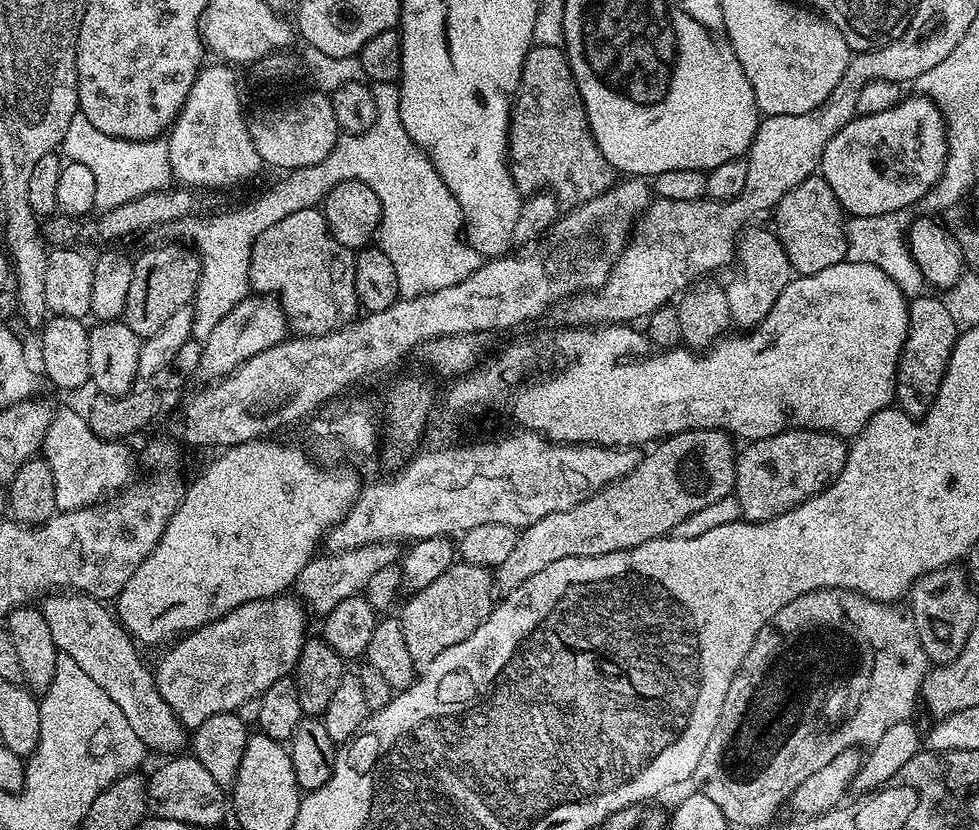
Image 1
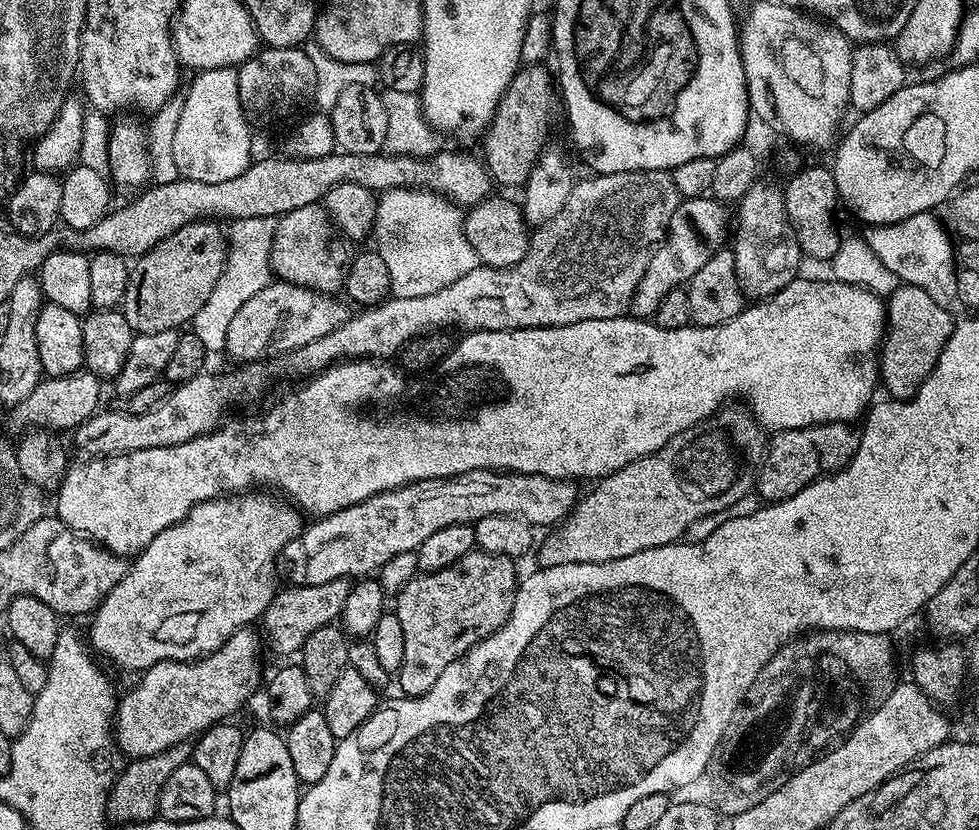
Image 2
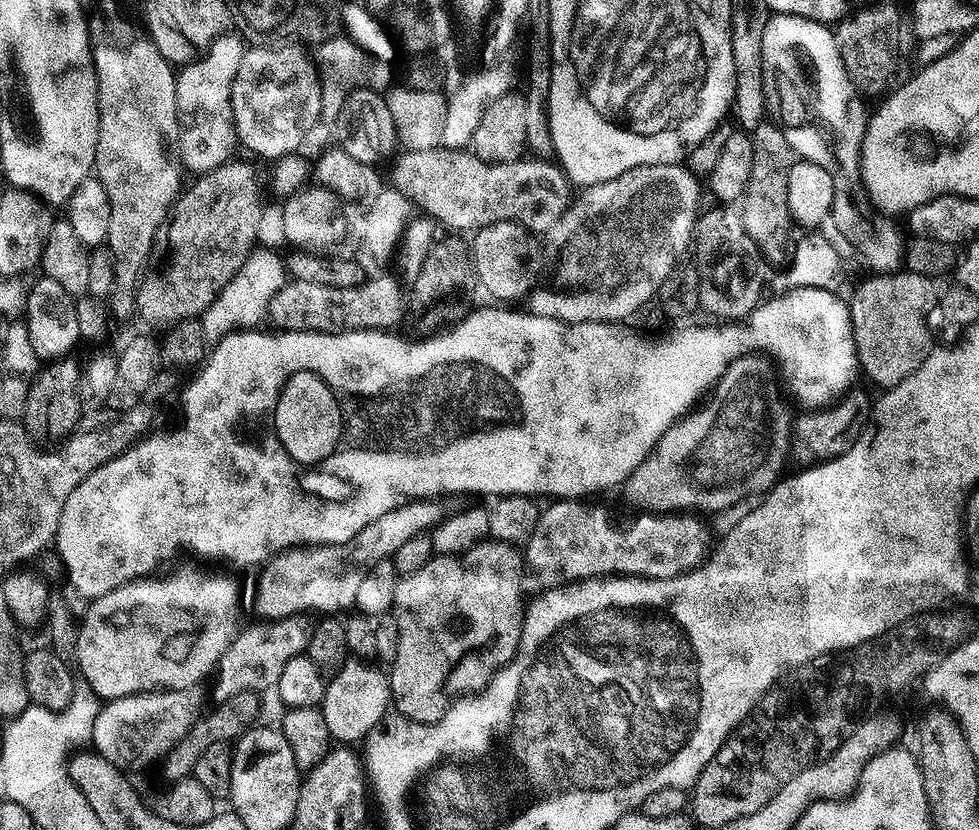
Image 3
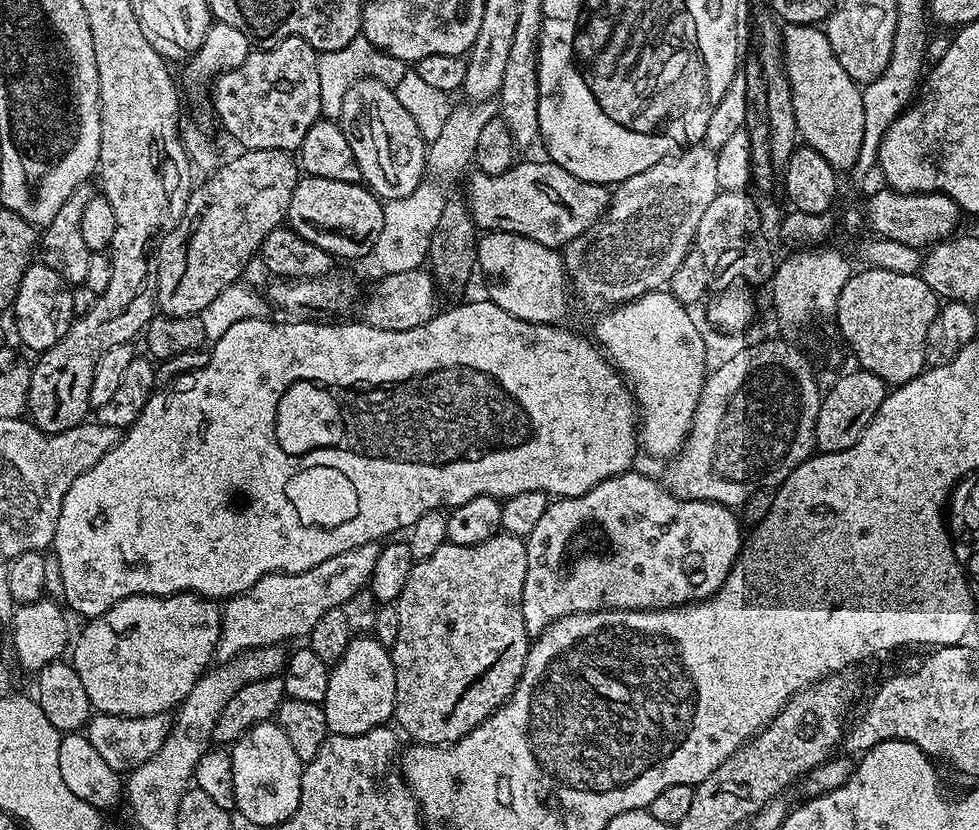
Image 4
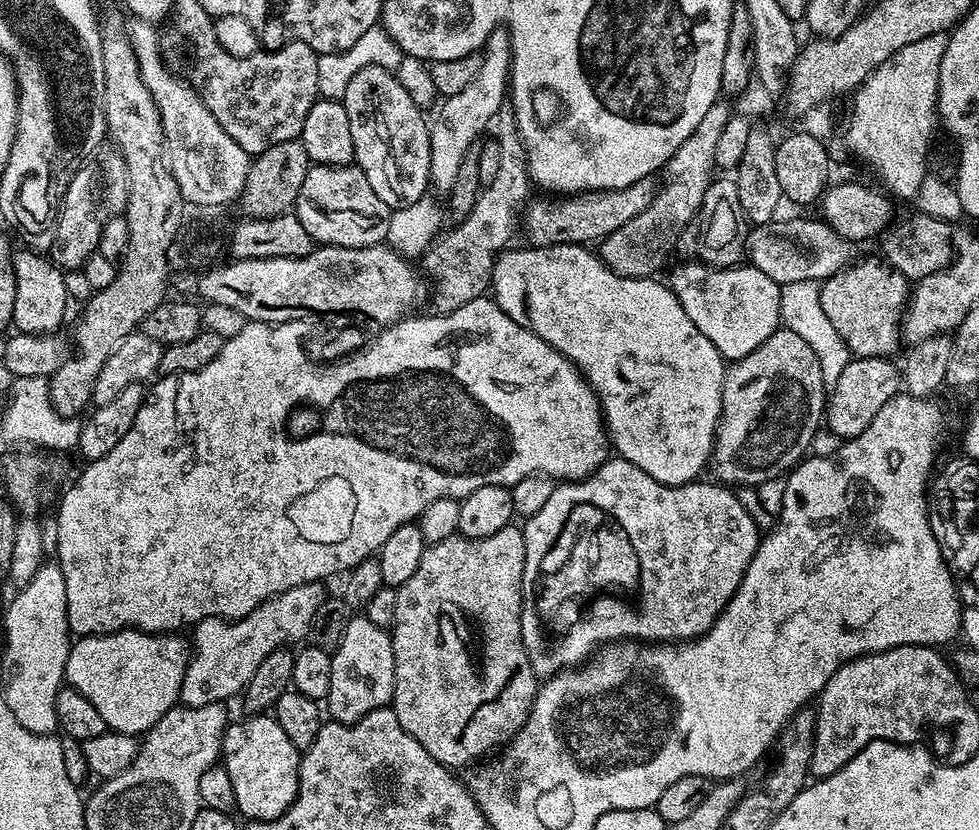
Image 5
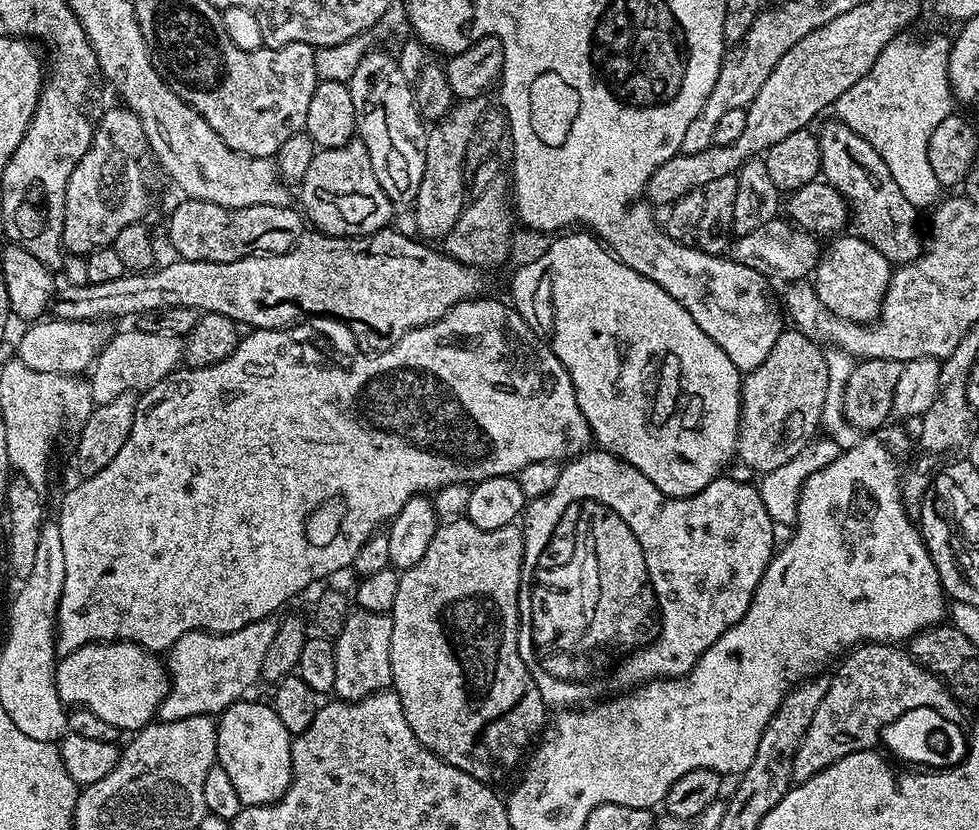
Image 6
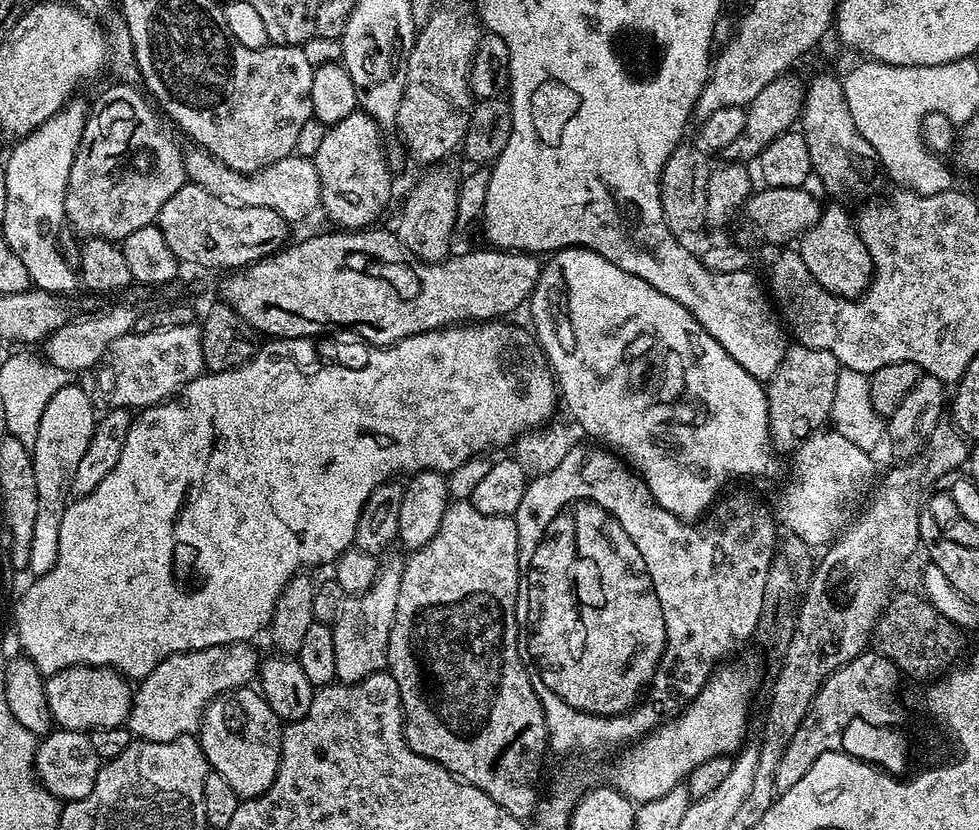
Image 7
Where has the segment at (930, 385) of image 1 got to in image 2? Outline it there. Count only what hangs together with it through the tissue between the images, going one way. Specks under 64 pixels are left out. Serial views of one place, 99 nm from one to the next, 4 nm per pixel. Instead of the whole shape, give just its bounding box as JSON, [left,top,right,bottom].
[880,284,954,400]

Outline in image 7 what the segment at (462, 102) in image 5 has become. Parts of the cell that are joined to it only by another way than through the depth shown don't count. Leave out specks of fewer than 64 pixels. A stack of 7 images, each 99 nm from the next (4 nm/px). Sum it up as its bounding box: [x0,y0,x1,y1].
[394,166,460,263]

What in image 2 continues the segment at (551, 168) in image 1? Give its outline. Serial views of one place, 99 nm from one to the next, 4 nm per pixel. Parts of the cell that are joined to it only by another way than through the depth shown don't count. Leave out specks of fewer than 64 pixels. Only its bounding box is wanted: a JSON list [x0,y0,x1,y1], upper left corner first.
[482,63,562,189]

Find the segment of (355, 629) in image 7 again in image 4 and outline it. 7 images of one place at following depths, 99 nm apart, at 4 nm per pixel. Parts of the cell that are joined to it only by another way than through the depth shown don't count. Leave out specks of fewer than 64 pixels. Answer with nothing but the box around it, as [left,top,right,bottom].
[322,634,396,736]

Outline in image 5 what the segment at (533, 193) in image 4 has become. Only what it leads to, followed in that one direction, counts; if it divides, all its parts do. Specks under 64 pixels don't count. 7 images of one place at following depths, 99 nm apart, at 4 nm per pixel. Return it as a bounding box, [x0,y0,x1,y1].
[522,176,658,248]

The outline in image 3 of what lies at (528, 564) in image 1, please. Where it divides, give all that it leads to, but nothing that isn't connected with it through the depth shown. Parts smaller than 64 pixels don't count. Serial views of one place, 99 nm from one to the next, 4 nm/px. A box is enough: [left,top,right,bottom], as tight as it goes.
[622,354,794,514]

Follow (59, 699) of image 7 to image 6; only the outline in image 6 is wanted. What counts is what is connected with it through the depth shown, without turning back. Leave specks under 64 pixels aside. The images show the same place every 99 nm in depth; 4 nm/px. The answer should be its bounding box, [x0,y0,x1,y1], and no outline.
[56,642,168,734]

